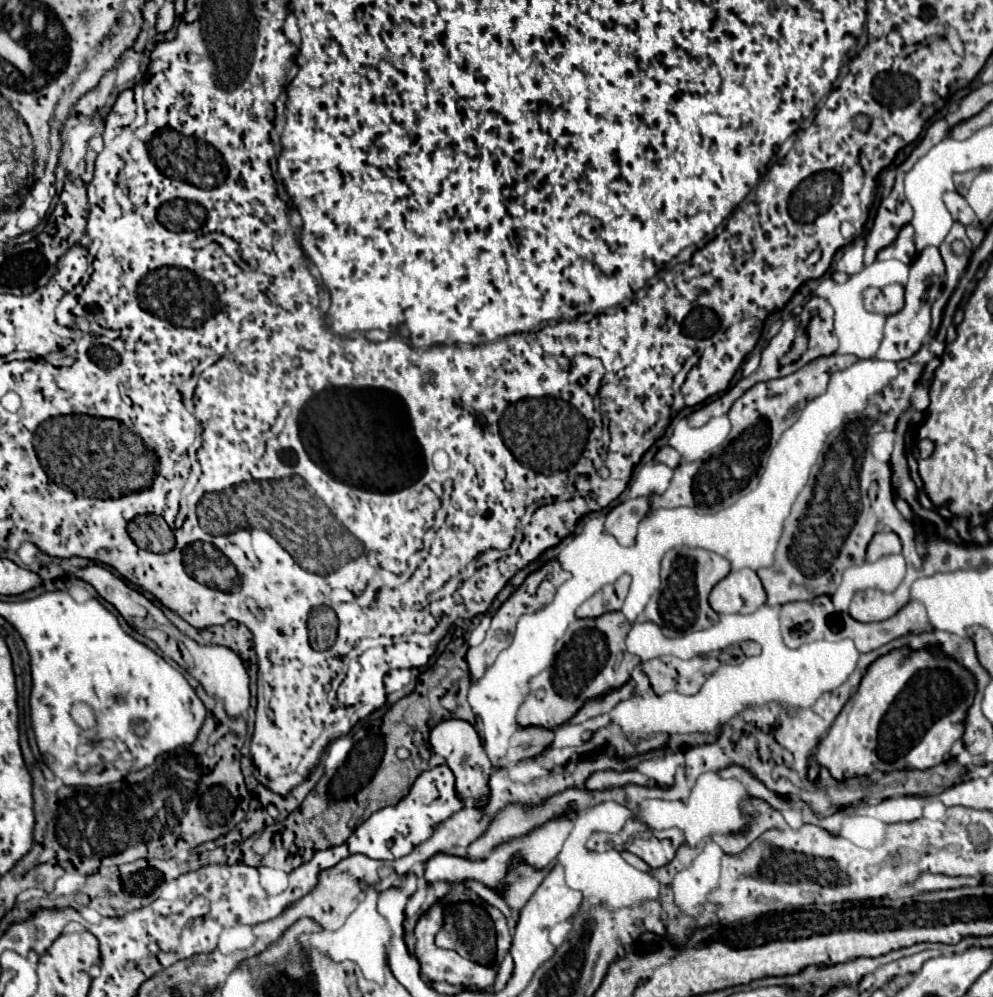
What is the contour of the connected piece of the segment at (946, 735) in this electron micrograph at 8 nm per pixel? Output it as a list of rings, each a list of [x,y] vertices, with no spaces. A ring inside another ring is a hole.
[[[896,649],[880,659],[876,659],[864,673],[856,693],[848,699],[836,721],[832,723],[828,735],[820,741],[816,749],[816,763],[830,771],[836,781],[846,777],[868,777],[876,771],[892,773],[902,769],[930,769],[940,765],[948,755],[954,741],[960,739],[960,719],[964,711],[974,701],[976,685],[972,675],[958,663],[942,655],[932,655],[928,651],[908,651]]]

